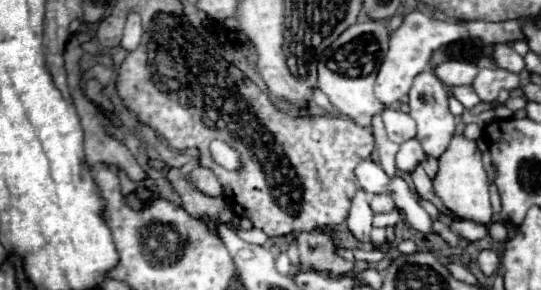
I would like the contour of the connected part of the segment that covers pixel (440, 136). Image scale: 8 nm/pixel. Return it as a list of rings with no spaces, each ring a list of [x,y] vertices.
[[[424,70],[414,78],[408,98],[410,98],[408,100],[408,106],[410,106],[408,114],[414,118],[414,122],[418,126],[416,138],[422,142],[422,148],[428,156],[438,158],[448,148],[448,142],[452,140],[454,128],[456,128],[456,118],[448,110],[448,92],[446,92],[444,84],[434,76],[432,70]]]

